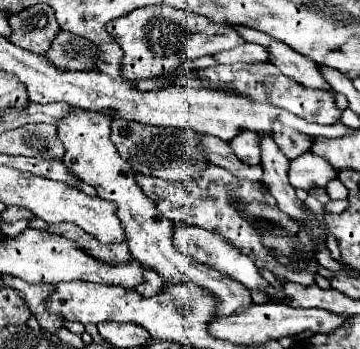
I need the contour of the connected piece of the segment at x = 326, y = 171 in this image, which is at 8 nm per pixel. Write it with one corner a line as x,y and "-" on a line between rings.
304,153
300,157
296,157
290,163
290,185
292,187
300,187
300,189
312,189
312,187
326,187
326,183
336,177
338,171
330,167
330,163
326,163
324,159
320,159
318,155
312,153

